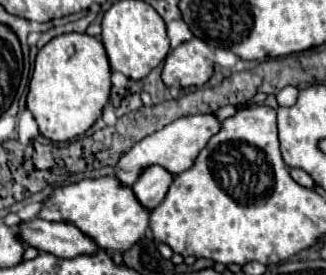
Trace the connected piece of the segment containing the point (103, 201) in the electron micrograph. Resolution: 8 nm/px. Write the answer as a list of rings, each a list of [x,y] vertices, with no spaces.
[[[85,178],[69,186],[55,188],[51,192],[53,202],[61,206],[59,212],[49,210],[47,206],[41,208],[39,218],[51,218],[55,222],[61,222],[65,218],[92,218],[92,239],[97,246],[103,250],[113,250],[113,252],[125,252],[129,250],[141,236],[145,236],[149,212],[137,204],[137,198],[133,196],[131,188],[121,188],[117,184],[117,178]]]

